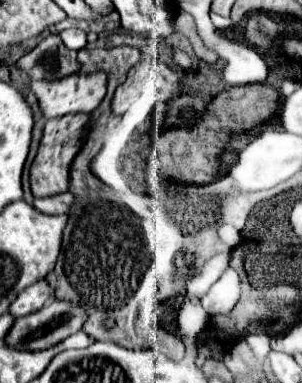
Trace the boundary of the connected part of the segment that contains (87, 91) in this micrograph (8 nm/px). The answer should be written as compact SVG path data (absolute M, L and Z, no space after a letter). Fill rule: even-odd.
M96 71L96 73L74 73L68 75L64 79L56 79L56 81L34 81L32 83L32 91L36 93L40 107L44 111L44 115L48 119L52 117L62 117L68 113L90 113L94 109L98 109L98 105L102 103L104 95L106 95L106 73L104 71Z

